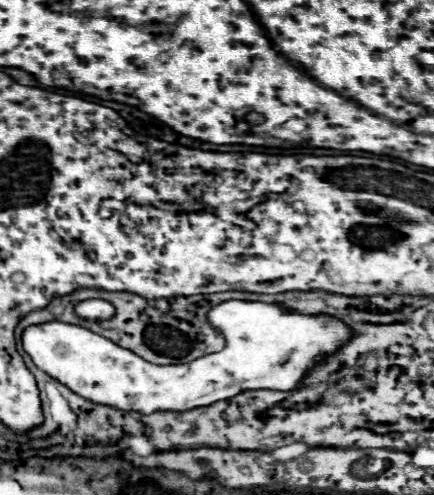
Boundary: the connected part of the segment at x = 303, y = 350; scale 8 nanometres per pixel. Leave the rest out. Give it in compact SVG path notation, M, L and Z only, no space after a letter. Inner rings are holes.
M258 301L220 303L212 307L208 321L226 337L226 347L186 365L148 363L110 339L64 321L26 327L22 331L22 347L38 369L84 399L148 415L154 411L188 411L212 405L220 399L234 397L244 389L296 389L310 367L338 351L338 347L350 339L350 329L338 319L286 313L278 305Z

